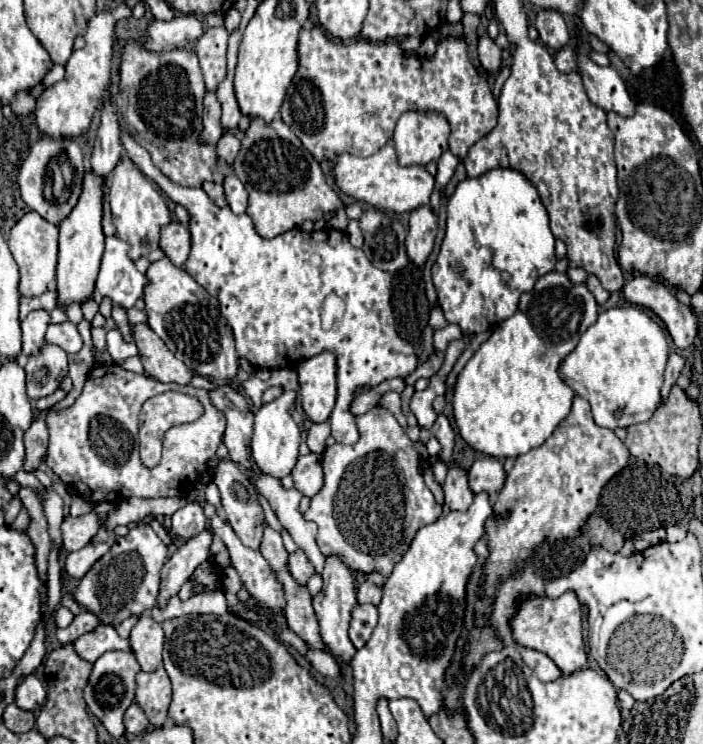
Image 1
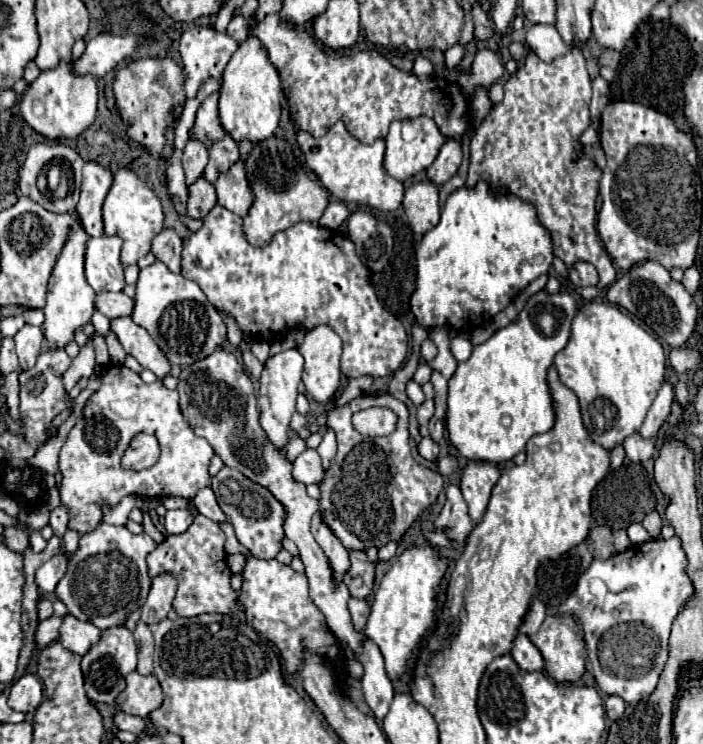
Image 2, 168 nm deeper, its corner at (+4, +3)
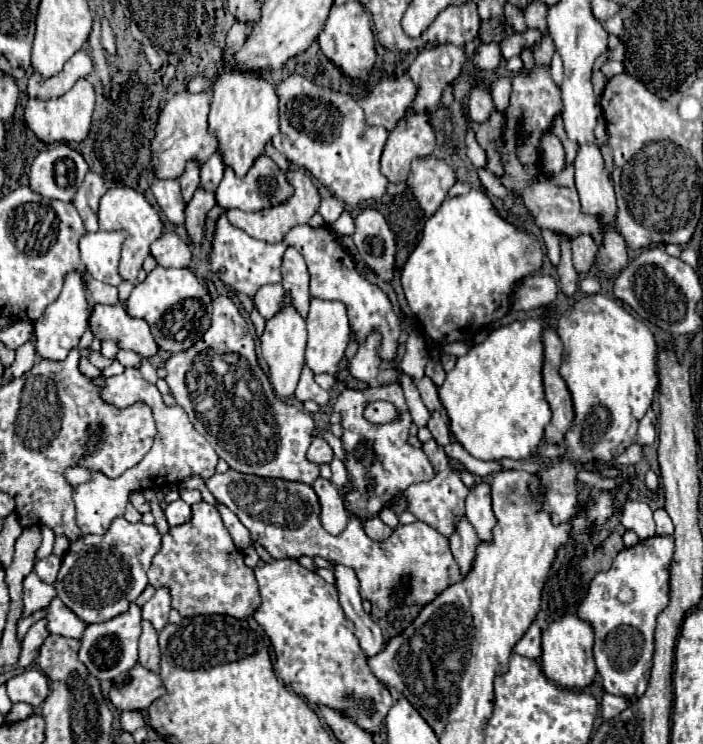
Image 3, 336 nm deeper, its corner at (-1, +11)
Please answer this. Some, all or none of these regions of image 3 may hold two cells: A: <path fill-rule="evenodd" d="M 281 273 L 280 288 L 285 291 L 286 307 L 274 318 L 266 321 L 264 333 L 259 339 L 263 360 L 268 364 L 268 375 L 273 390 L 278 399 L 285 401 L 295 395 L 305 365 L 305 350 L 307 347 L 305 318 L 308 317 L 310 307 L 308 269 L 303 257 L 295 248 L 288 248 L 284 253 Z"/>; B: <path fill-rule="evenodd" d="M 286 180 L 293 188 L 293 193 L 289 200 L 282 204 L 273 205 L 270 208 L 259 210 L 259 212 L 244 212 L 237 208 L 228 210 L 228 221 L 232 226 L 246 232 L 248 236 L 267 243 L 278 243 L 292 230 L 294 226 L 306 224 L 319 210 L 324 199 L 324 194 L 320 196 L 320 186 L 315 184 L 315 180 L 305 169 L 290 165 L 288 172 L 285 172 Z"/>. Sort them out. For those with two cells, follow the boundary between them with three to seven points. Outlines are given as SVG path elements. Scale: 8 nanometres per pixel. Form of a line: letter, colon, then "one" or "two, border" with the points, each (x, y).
A: two, border (285, 295), (289, 298), (295, 311), (304, 319)
B: one

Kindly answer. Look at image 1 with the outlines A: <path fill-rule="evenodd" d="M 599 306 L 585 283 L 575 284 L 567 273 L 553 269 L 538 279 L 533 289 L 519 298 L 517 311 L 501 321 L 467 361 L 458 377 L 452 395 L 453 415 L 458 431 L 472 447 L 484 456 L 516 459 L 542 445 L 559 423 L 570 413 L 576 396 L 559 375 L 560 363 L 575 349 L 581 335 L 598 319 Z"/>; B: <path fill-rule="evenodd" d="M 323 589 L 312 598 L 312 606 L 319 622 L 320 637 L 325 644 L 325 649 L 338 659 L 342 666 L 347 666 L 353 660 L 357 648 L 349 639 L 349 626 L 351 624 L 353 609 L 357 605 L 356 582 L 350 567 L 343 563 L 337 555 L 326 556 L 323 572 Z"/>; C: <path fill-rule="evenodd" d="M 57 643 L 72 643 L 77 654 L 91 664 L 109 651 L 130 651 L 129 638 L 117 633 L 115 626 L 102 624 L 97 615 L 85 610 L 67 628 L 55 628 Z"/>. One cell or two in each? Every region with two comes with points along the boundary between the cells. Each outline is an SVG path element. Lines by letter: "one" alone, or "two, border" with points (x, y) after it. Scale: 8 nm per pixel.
A: one
B: one
C: two, border (101, 624), (93, 630), (81, 634), (72, 643)

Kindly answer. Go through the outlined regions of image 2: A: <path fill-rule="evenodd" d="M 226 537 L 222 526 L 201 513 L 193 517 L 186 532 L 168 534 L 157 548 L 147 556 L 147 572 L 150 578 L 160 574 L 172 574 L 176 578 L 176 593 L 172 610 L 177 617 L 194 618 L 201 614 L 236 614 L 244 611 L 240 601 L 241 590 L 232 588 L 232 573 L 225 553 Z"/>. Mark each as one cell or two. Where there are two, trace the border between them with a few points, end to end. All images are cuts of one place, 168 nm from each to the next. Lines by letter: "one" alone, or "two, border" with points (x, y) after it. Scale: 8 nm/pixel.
A: one

